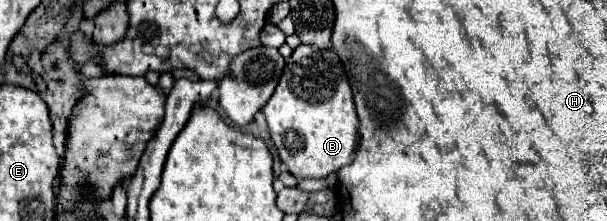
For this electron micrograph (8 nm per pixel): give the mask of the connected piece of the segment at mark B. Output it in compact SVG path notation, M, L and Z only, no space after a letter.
M299 45L287 59L273 97L261 109L281 161L299 179L323 179L355 159L359 119L347 73L333 49Z

